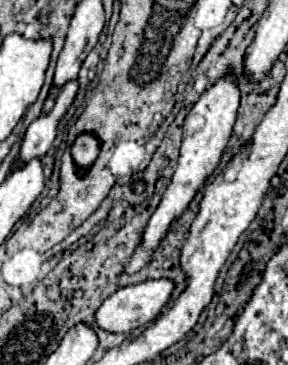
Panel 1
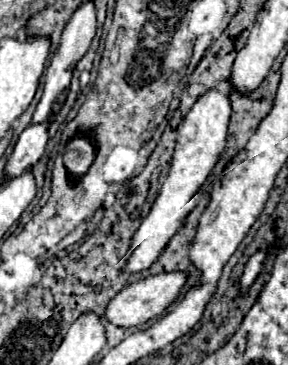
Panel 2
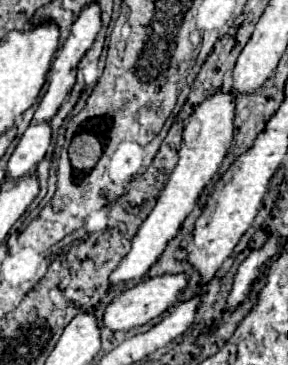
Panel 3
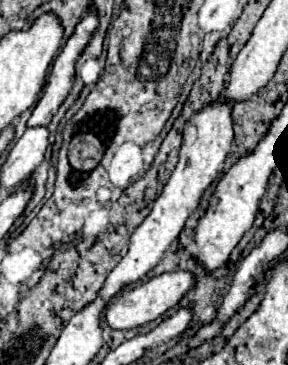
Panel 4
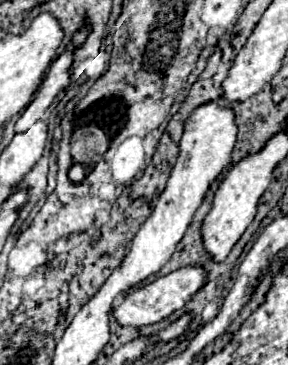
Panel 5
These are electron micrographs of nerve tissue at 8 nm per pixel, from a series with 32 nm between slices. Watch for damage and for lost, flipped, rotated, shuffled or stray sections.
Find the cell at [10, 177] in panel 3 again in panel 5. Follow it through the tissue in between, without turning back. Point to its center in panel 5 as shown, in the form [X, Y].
[27, 146]

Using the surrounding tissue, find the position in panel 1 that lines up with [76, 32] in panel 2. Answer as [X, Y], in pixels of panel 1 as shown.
[82, 27]

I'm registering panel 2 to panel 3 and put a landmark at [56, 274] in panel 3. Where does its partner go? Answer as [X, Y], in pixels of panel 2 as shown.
[50, 279]

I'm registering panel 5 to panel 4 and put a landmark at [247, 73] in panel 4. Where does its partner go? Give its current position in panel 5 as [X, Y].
[252, 65]

